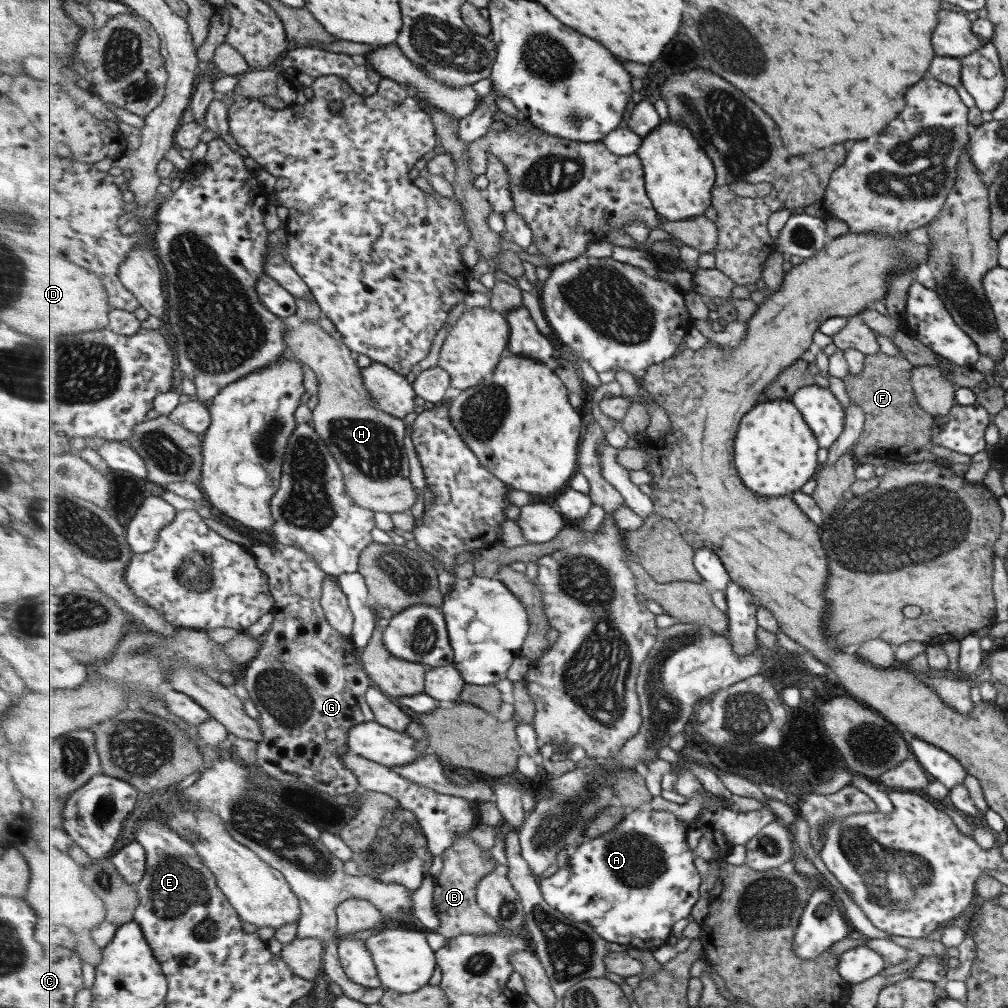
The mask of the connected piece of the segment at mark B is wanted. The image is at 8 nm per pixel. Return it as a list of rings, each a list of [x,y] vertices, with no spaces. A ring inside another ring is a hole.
[[[459,834],[453,846],[447,848],[442,854],[443,872],[433,878],[433,911],[439,918],[439,926],[435,930],[441,934],[447,942],[464,934],[490,935],[500,933],[503,928],[499,926],[497,919],[487,914],[477,900],[477,885],[485,875],[491,871],[498,871],[497,864],[492,857],[490,850],[483,850],[471,836]]]

